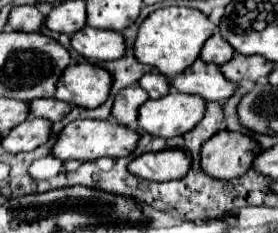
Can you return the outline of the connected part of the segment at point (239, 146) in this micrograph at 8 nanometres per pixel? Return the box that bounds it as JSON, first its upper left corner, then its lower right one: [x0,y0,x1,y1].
[200,131,258,181]

